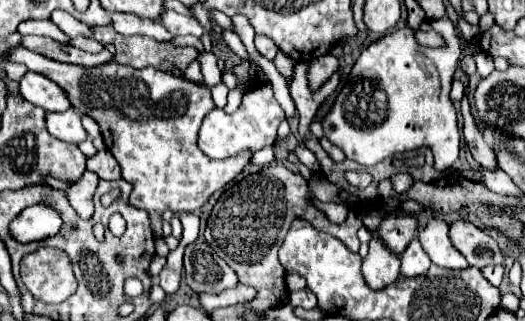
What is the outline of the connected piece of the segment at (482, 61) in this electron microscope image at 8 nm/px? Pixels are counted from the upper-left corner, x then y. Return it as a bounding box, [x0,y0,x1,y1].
[475,53,493,77]

